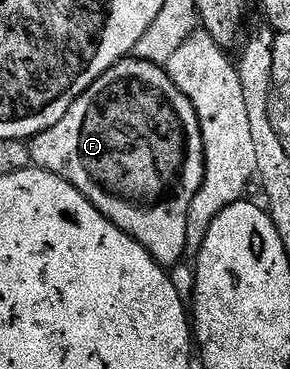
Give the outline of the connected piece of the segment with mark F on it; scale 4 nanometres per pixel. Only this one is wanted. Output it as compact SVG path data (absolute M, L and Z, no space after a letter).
M128 57L115 63L105 73L101 73L101 77L97 77L97 81L93 81L93 85L89 85L89 89L85 89L85 93L81 93L81 97L77 97L77 101L73 101L73 105L69 105L69 113L65 113L65 117L61 117L61 121L57 121L57 125L36 135L34 139L30 140L29 146L34 166L38 167L40 171L48 171L73 184L104 217L109 219L113 225L117 225L117 229L121 229L126 235L139 242L155 258L155 262L160 267L170 269L175 263L184 262L185 256L188 254L189 205L193 205L193 197L203 184L203 134L199 128L199 117L195 113L195 106L191 104L191 100L187 98L186 94L179 90L176 80L168 75L160 64L141 61L134 57Z

